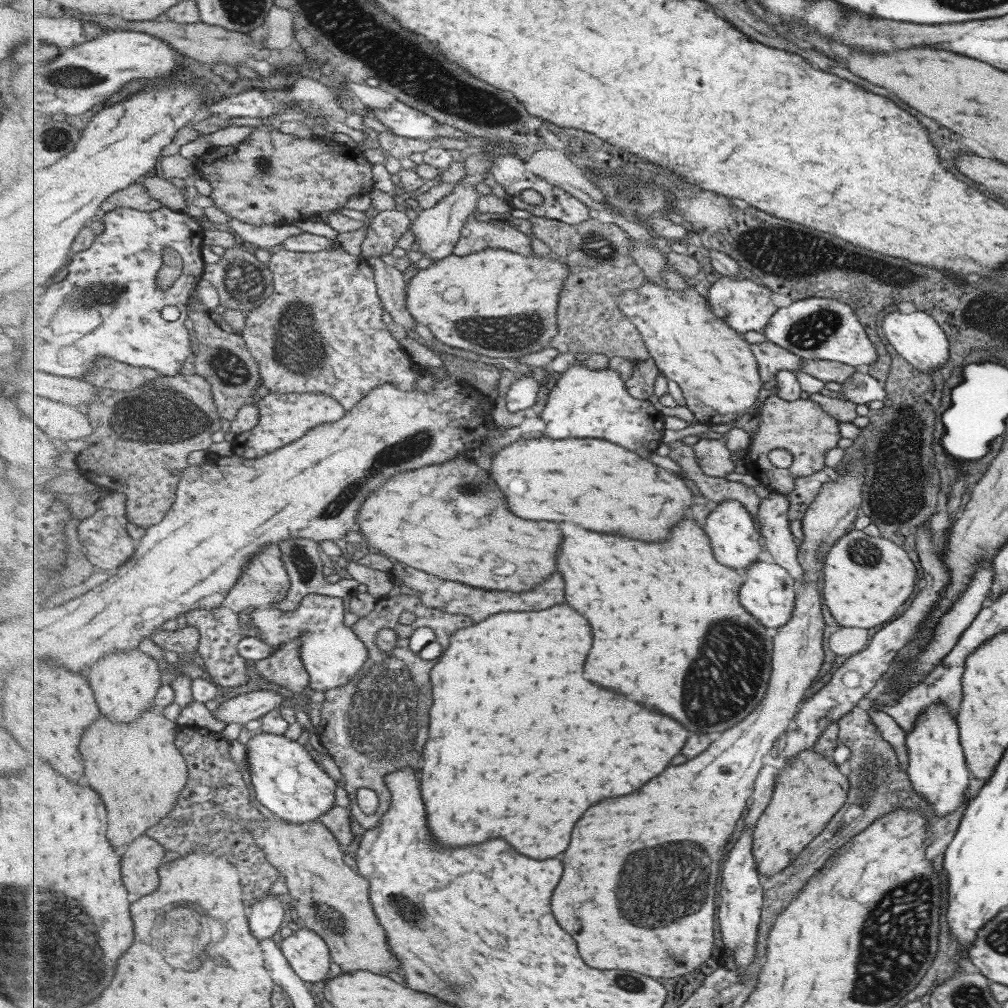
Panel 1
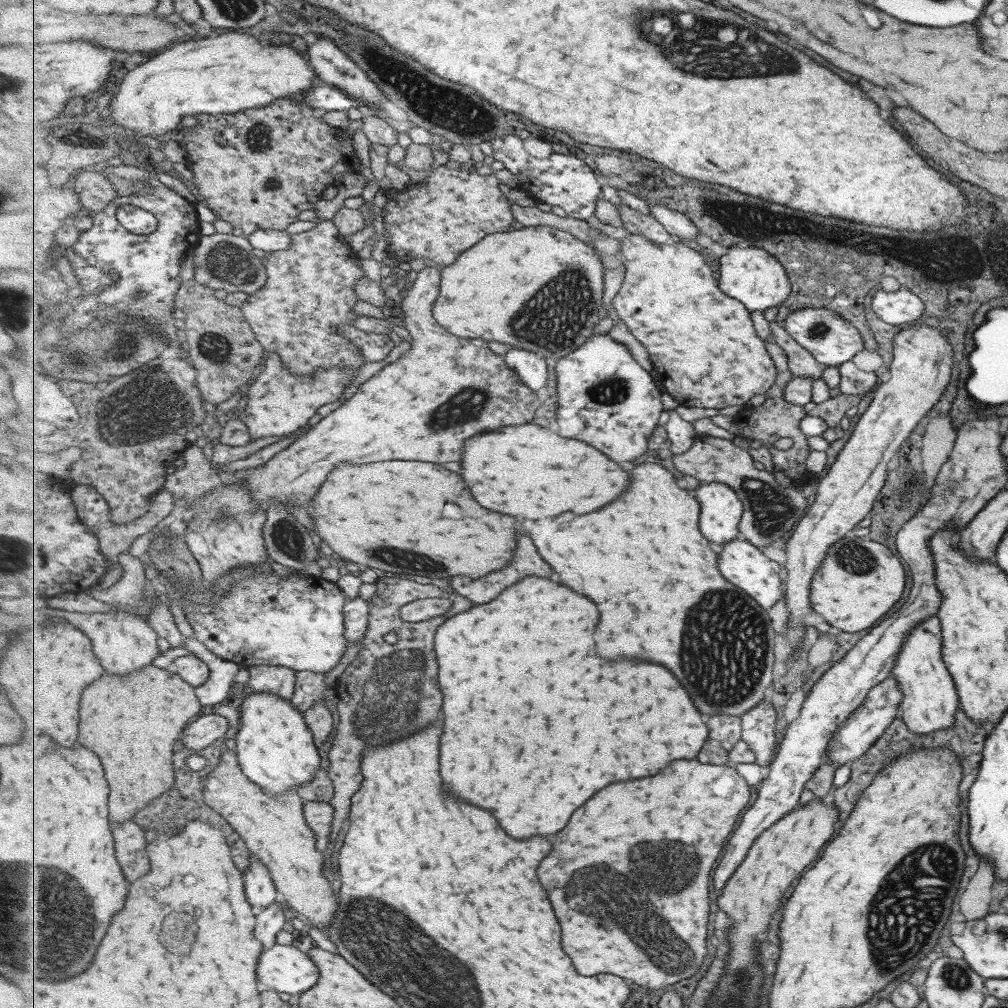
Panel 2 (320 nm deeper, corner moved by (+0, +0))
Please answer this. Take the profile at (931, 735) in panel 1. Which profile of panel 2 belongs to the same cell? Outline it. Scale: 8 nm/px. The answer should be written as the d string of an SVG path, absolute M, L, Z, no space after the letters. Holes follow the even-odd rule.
M936 615L926 616L905 635L890 670L901 693L901 700L898 702L901 720L915 737L946 729L954 721L958 696L941 658L940 638L938 618Z

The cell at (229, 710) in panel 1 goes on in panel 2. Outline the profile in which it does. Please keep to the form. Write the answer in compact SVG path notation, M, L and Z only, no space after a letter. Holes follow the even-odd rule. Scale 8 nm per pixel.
M217 713L202 715L189 723L182 732L181 742L198 753L203 753L205 748L211 747L219 741L229 730L229 720Z

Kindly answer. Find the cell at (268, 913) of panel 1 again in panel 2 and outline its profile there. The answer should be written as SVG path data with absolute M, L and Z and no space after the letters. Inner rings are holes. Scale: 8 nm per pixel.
M255 856L251 858L251 868L245 872L245 883L247 896L251 896L251 904L259 911L281 899L269 868Z

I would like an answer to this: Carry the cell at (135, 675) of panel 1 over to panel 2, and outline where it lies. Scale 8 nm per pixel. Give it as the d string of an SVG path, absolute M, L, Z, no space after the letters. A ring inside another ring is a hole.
M113 611L103 614L64 612L63 614L67 614L69 622L73 622L77 628L83 628L83 632L91 636L95 652L99 652L99 660L103 660L107 672L131 674L153 664L153 660L159 656L158 632L134 612Z

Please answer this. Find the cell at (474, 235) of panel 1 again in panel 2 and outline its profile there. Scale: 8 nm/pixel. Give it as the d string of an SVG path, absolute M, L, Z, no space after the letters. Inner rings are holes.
M441 165L434 168L424 181L410 183L402 190L387 190L384 220L381 223L390 234L388 243L391 256L402 262L429 258L443 267L451 266L457 260L457 256L473 248L487 235L512 231L511 224L516 218L512 204L499 188L499 183L497 176L477 174L474 165L458 169Z

